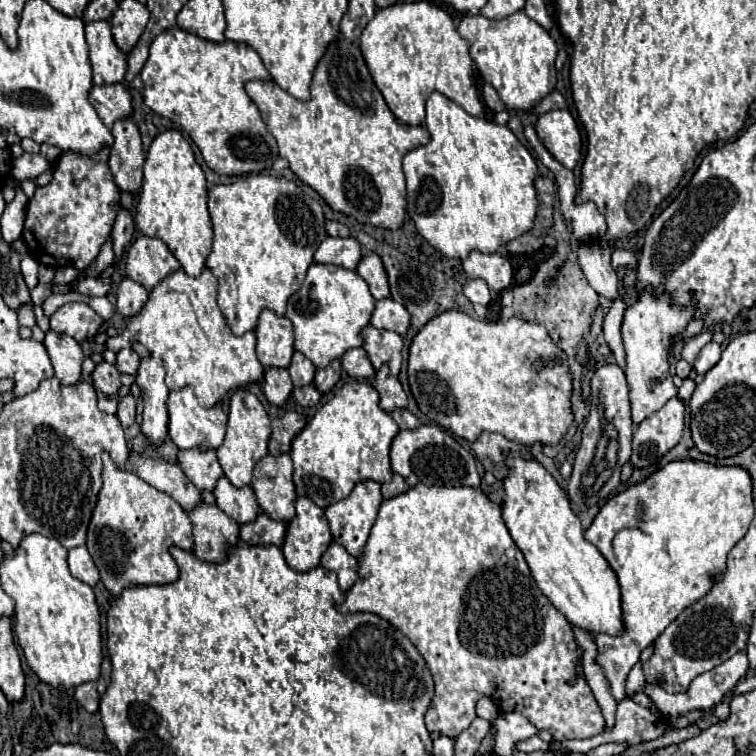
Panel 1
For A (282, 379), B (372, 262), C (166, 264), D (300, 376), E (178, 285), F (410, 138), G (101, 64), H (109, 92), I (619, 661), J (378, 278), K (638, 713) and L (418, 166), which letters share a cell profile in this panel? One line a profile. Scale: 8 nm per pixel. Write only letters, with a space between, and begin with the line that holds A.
A
B J
C
D
E
F
G
H
I
K
L

